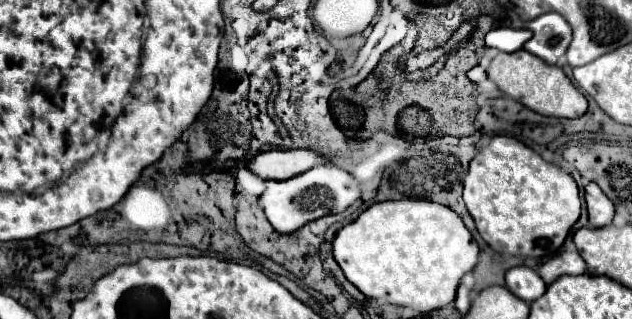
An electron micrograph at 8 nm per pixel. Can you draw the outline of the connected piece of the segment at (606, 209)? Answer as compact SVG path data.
M589 182L585 186L585 204L587 204L587 212L589 212L589 222L595 228L607 226L613 220L613 204L609 202L609 198L603 194L603 190L595 184Z

